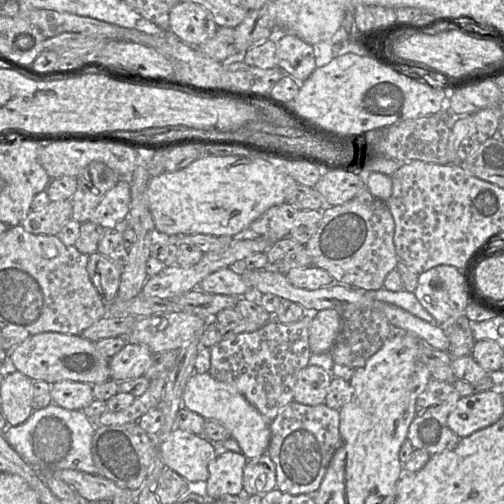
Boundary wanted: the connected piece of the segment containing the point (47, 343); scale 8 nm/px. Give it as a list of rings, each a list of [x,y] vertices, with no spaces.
[[[43,332],[28,337],[9,351],[7,358],[12,370],[23,373],[31,380],[43,380],[51,385],[63,380],[91,385],[110,380],[109,360],[97,350],[94,342],[81,335],[58,332]]]

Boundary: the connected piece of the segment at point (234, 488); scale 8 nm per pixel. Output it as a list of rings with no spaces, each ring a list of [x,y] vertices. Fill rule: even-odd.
[[[221,450],[208,465],[207,496],[216,500],[226,494],[244,495],[242,480],[247,461],[243,453]]]

